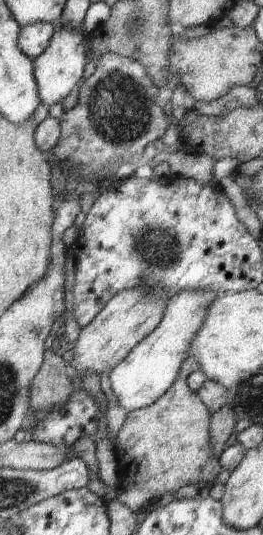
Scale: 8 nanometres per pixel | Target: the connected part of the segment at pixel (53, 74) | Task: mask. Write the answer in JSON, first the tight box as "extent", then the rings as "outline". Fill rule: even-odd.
{"extent":[33,21,86,106],"outline":[[[60,21],[55,23],[54,33],[46,45],[46,49],[43,49],[42,53],[33,59],[34,79],[42,103],[50,106],[53,103],[63,101],[76,87],[76,83],[82,79],[86,65],[85,34],[70,26],[62,25]]]}

